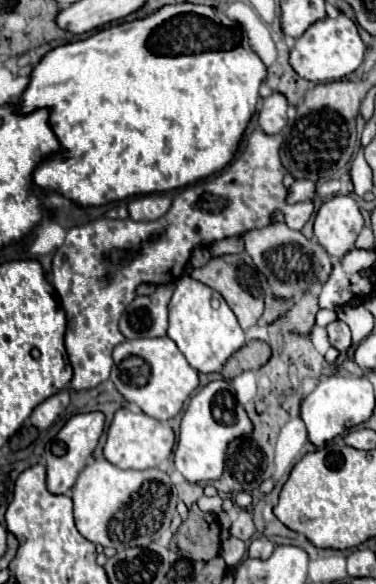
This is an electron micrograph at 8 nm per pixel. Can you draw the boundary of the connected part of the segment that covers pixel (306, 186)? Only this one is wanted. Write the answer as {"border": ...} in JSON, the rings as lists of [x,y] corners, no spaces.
{"border":[[[294,181],[294,185],[288,189],[288,203],[300,203],[306,201],[310,193],[310,201],[316,197],[316,183],[314,181]]]}

